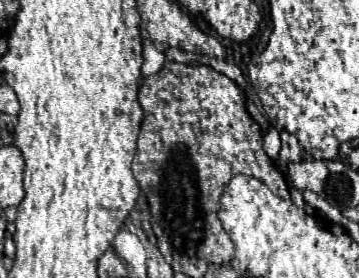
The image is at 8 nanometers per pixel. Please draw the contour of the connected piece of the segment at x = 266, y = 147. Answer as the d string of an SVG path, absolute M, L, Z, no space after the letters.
M271 127L265 135L263 135L263 151L269 155L269 159L277 161L281 149L281 140L279 131L275 127Z

